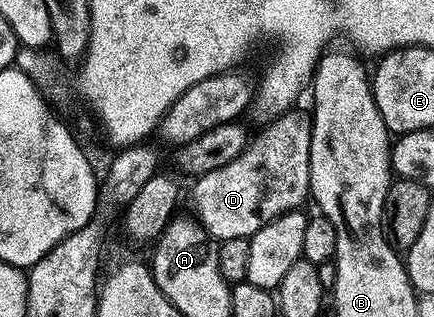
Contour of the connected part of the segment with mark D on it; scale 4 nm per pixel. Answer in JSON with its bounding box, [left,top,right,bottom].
[193,110,313,241]

